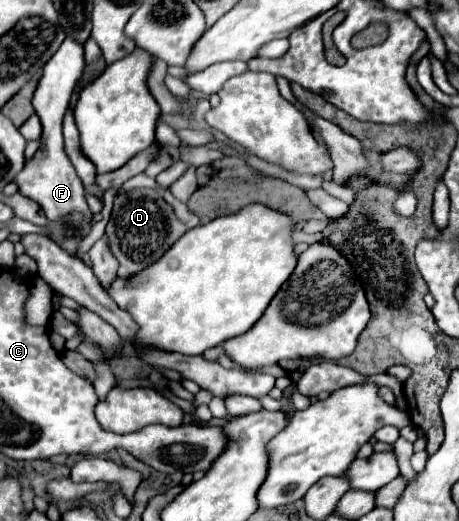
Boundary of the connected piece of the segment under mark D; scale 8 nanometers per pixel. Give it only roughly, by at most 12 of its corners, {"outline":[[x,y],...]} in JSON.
{"outline":[[158,190],[120,192],[106,226],[118,276],[186,234]]}

